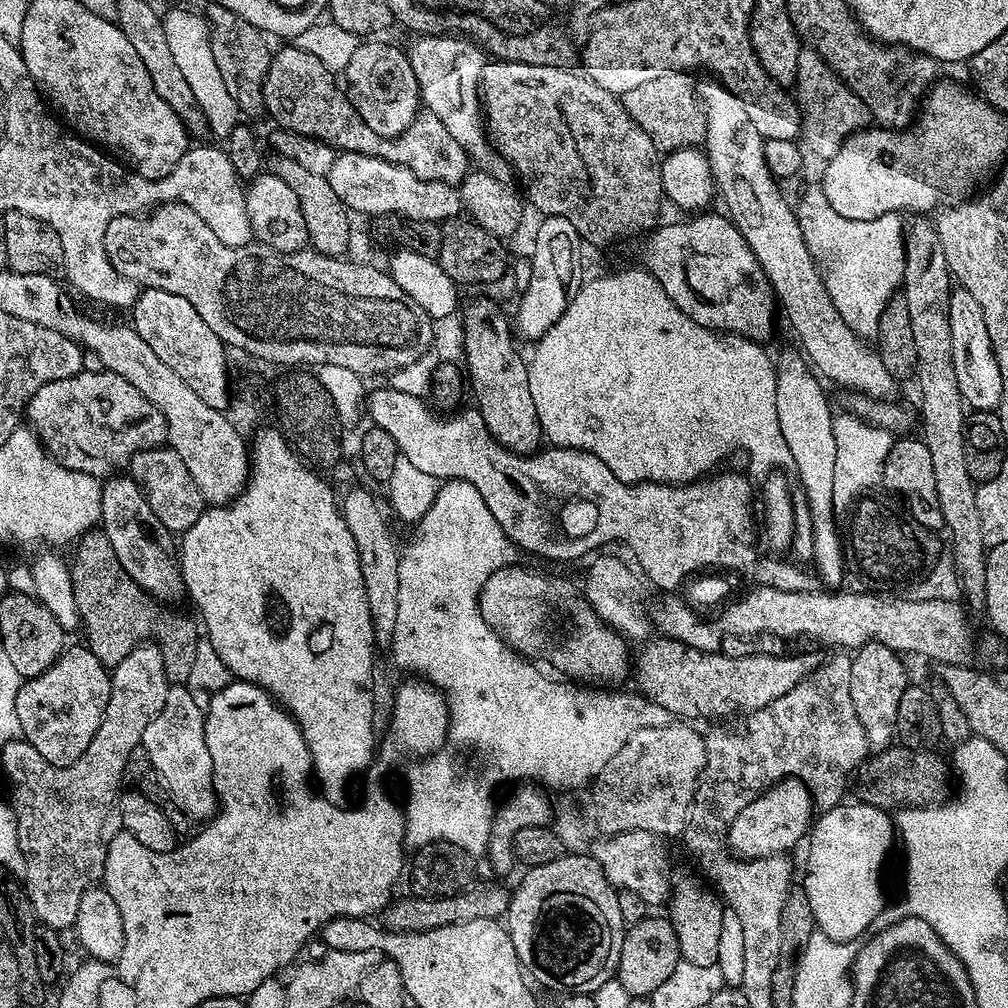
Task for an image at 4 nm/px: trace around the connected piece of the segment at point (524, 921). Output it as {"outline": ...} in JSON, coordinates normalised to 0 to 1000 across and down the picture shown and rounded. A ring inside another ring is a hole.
{"outline":[[[561,847],[550,851],[550,855],[542,855],[542,859],[530,859],[529,861],[523,862],[519,867],[521,869],[517,871],[516,878],[514,878],[512,882],[510,880],[507,882],[504,895],[502,920],[504,922],[507,943],[512,945],[521,965],[523,965],[529,973],[532,971],[538,979],[545,980],[548,984],[556,984],[555,986],[591,985],[598,975],[610,969],[613,950],[617,946],[617,935],[619,934],[621,919],[617,915],[617,906],[613,899],[612,881],[601,871],[597,859],[593,859],[593,855],[586,847],[579,847],[579,849]]]}

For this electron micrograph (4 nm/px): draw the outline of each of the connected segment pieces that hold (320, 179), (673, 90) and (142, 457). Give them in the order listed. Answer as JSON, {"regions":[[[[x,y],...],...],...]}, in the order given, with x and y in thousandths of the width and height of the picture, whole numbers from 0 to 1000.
{"regions":[[[[277,153],[271,154],[271,159],[265,160],[265,170],[272,172],[292,192],[296,192],[296,204],[300,204],[300,216],[304,216],[306,242],[320,254],[340,255],[344,251],[344,241],[347,237],[347,210],[341,205],[335,192],[327,186],[324,175],[312,173],[304,169],[298,162]]],[[[682,70],[662,71],[653,77],[645,77],[645,81],[637,81],[637,85],[629,89],[621,89],[617,96],[621,113],[641,133],[645,133],[645,141],[649,141],[649,145],[659,153],[697,144],[700,137],[698,106],[694,103],[688,83],[683,80],[683,75]]],[[[160,442],[141,446],[133,450],[129,457],[129,471],[135,477],[145,498],[149,498],[149,506],[172,530],[182,530],[202,509],[203,499],[196,482],[192,482],[192,474],[188,474],[188,466],[177,454],[177,450],[169,442]]]]}

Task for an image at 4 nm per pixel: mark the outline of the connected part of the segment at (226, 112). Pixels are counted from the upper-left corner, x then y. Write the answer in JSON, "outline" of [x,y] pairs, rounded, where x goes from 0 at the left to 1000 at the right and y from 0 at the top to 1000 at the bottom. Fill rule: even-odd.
{"outline":[[[171,8],[167,13],[162,13],[161,19],[165,30],[165,43],[169,45],[173,63],[181,68],[181,74],[185,76],[188,89],[192,89],[192,97],[206,118],[207,132],[215,137],[226,135],[236,122],[236,108],[232,97],[224,93],[224,85],[220,85],[214,71],[212,54],[206,41],[206,21],[197,11],[189,12],[187,8]]]}

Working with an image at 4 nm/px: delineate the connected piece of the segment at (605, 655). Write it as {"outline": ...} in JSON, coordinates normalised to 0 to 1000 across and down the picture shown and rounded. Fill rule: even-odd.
{"outline":[[[507,560],[492,565],[479,579],[476,586],[476,608],[486,622],[495,629],[496,635],[509,647],[524,655],[538,655],[546,659],[550,664],[562,670],[565,675],[576,673],[576,678],[593,682],[597,685],[611,685],[618,682],[622,673],[625,673],[625,657],[621,653],[622,636],[609,626],[600,616],[596,615],[593,608],[584,600],[578,591],[576,582],[563,573],[550,573],[548,575],[522,563]],[[548,603],[562,603],[567,611],[570,620],[569,629],[557,636],[542,624],[544,617],[542,611]]]}

